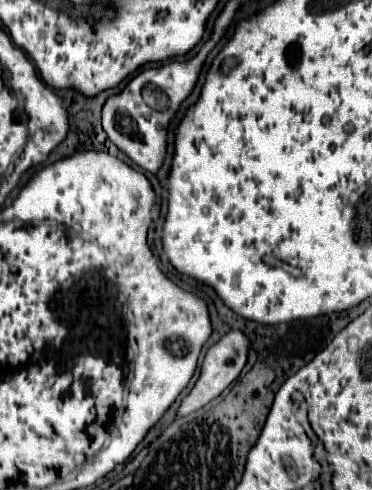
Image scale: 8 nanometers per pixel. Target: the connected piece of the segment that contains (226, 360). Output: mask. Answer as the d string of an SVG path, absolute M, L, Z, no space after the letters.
M240 330L228 332L220 342L216 342L214 346L210 346L208 352L206 352L206 358L202 362L202 374L200 374L196 386L190 390L190 394L182 400L178 416L186 416L190 412L196 412L202 406L206 406L208 402L212 402L216 396L220 396L222 390L228 388L240 376L240 372L242 372L242 368L244 368L244 364L248 360L250 346L252 346L250 338L244 332L240 332Z

